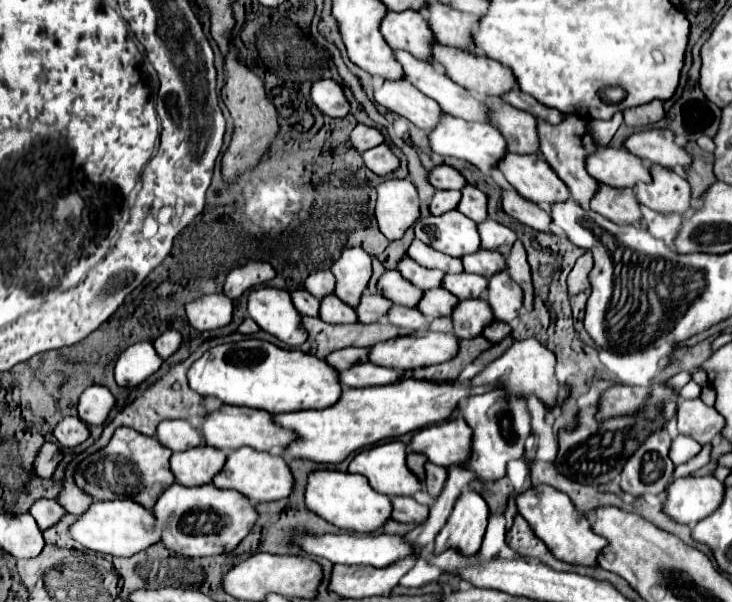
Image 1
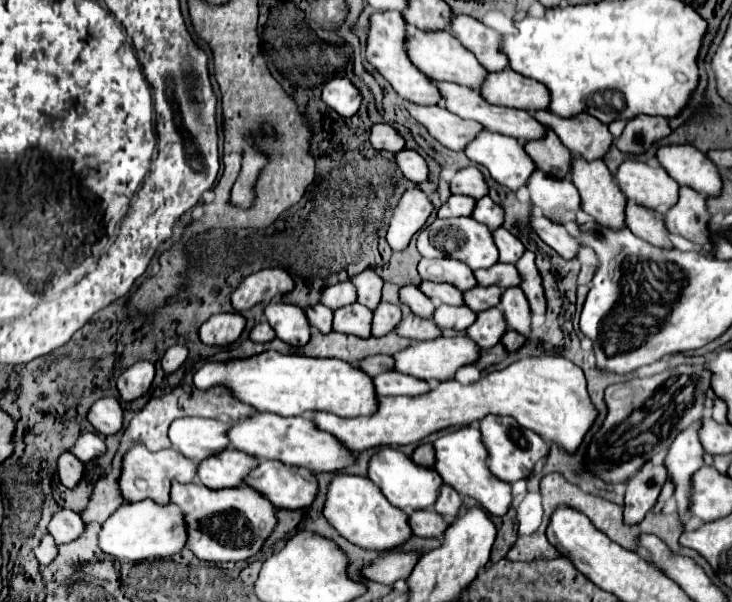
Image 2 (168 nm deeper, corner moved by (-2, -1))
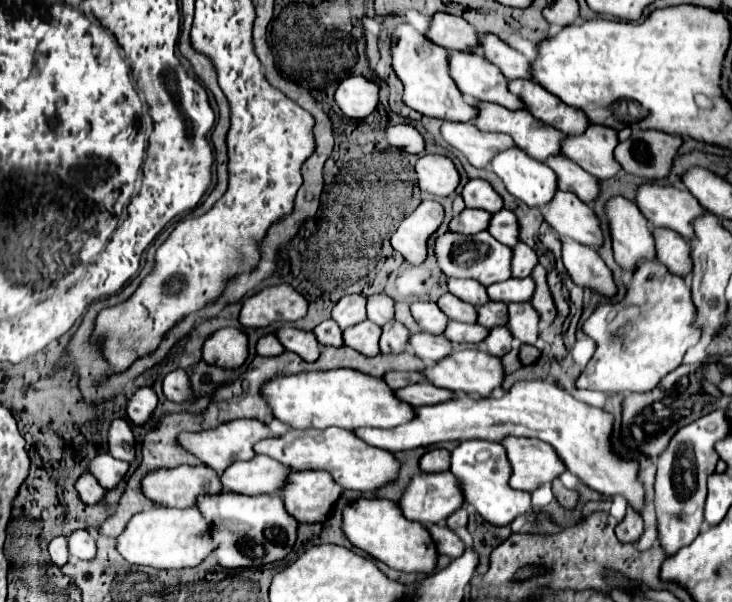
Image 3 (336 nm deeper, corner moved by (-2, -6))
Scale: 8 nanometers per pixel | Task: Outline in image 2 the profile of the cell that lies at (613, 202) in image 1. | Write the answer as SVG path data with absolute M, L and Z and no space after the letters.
M628 201L628 205L626 205L626 227L630 231L634 231L634 235L638 235L640 239L646 239L648 243L652 243L654 247L674 249L674 245L668 239L664 215L660 215L652 209L644 209L644 207Z

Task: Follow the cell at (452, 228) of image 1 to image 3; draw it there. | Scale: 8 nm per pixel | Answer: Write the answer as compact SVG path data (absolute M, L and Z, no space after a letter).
M446 232L434 238L434 258L438 262L438 268L446 276L456 278L472 278L478 280L484 286L490 286L500 280L510 278L510 258L512 250L498 240L494 240L488 232L478 232L472 236L464 236L458 232Z

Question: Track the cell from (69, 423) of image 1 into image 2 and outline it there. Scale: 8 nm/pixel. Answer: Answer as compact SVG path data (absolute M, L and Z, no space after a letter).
M86 433L82 435L82 439L78 439L78 443L72 447L72 453L82 461L82 463L90 463L94 459L98 459L100 455L106 453L106 443L94 435L94 433Z

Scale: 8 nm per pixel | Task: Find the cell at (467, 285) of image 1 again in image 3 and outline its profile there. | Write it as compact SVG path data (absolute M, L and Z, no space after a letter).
M488 300L486 304L478 306L476 312L478 312L478 324L488 330L498 324L506 324L506 320L508 320L508 308L504 302Z

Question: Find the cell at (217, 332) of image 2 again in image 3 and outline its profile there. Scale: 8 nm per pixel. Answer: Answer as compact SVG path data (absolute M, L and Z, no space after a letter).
M220 328L204 342L202 356L208 364L238 368L248 358L248 336L238 328Z

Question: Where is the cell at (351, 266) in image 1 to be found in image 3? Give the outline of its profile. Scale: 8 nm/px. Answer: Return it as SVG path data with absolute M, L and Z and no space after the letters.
M386 294L368 296L366 308L368 308L368 318L378 326L384 326L394 316L394 300Z

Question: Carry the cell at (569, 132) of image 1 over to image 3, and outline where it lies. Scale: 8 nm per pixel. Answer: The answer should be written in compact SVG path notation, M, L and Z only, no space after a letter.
M612 196L604 204L604 214L612 236L614 258L622 268L634 270L642 258L656 256L648 220L640 214L632 200L624 196Z

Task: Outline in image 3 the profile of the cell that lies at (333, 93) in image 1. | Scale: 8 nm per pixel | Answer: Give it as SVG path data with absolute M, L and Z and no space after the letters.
M350 76L342 80L334 100L344 116L366 118L378 104L378 86L362 76Z

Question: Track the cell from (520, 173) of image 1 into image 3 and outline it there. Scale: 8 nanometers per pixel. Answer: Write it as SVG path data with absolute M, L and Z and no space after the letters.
M556 192L550 204L540 208L544 220L564 238L598 248L602 244L602 230L596 214L588 204L570 192Z

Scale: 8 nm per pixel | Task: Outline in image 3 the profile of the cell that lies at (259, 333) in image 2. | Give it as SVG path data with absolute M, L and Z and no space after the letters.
M266 334L258 340L256 344L256 352L260 356L278 356L284 352L284 346L278 342L278 338L274 334Z

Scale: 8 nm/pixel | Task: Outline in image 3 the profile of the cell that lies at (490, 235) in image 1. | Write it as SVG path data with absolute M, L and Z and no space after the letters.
M518 242L512 250L514 250L514 258L512 258L512 264L510 264L512 276L514 278L526 278L526 276L530 276L532 268L538 262L536 252L530 246L526 246L524 242Z

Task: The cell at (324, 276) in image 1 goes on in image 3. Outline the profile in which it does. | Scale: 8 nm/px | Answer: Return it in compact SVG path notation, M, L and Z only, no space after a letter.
M362 294L342 296L342 300L338 300L338 304L332 308L332 318L342 330L366 320L366 298Z

